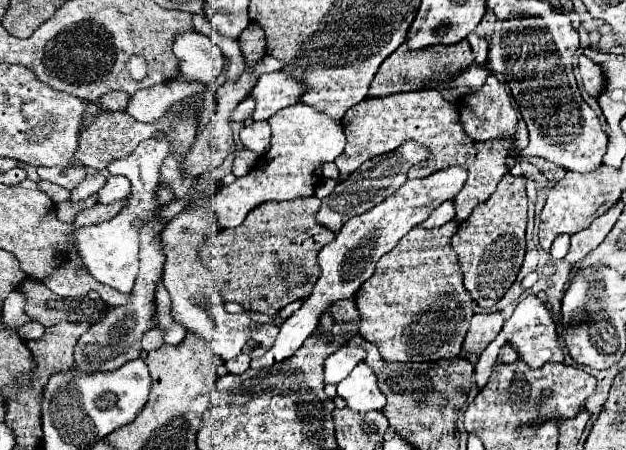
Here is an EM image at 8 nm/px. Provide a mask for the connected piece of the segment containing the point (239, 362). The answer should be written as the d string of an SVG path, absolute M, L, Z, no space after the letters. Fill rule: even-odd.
M237 355L237 357L229 359L229 361L225 361L225 367L229 369L229 373L233 373L233 375L241 375L243 371L249 369L249 361L251 361L249 355Z

